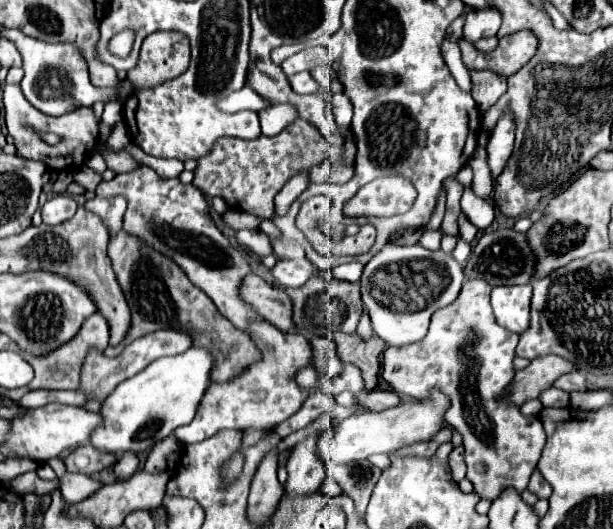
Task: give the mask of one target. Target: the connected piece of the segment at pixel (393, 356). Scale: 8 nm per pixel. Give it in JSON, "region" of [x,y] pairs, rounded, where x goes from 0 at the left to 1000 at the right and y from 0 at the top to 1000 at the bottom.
{"region":[[[762,529],[755,537],[755,548],[749,552],[749,563],[703,597],[700,628],[687,647],[631,658],[625,665],[622,711],[631,718],[631,726],[638,726],[638,733],[651,749],[690,752],[697,749],[700,733],[716,733],[736,752],[736,775],[729,775],[726,794],[732,805],[739,805],[746,817],[755,820],[762,907],[768,907],[775,930],[785,941],[808,945],[827,919],[837,919],[843,930],[853,930],[860,922],[863,904],[876,885],[892,824],[879,786],[853,786],[843,764],[814,756],[827,745],[827,733],[840,715],[837,677],[840,677],[840,654],[847,647],[847,635],[811,612],[798,575],[798,552],[801,552],[801,541],[791,537],[788,529]]]}

